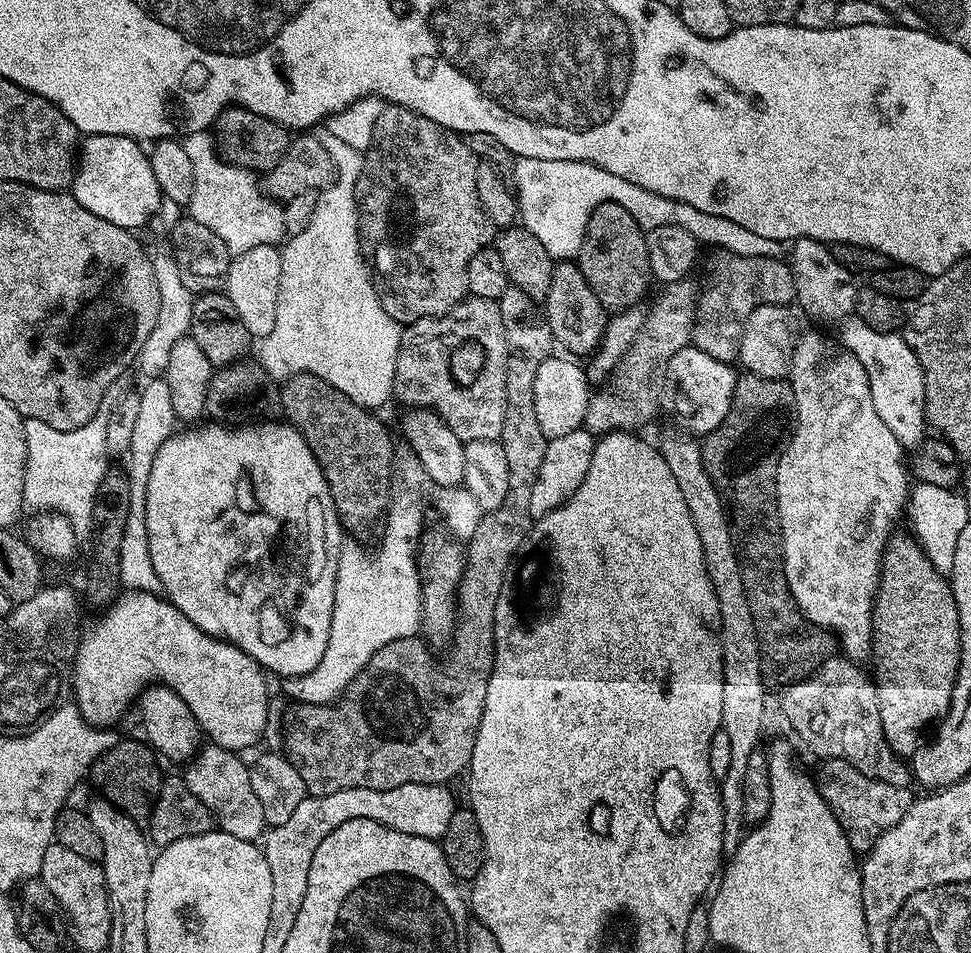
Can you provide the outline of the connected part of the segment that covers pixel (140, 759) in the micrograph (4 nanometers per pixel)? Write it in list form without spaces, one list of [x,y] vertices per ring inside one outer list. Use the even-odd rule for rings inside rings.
[[[117,739],[113,748],[105,750],[90,769],[90,780],[92,776],[97,790],[100,791],[97,793],[137,822],[151,816],[162,783],[161,761],[157,753],[143,739],[140,740]]]

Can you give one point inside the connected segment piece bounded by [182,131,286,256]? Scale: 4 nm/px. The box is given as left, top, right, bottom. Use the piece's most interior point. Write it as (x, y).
(227, 199)

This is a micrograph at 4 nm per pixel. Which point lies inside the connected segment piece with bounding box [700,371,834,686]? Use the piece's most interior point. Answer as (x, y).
(741, 455)

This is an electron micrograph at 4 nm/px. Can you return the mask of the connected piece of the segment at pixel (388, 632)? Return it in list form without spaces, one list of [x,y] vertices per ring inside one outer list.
[[[390,502],[386,513],[386,519],[383,521],[384,537],[380,540],[380,545],[376,548],[376,553],[371,556],[368,552],[363,552],[356,544],[345,543],[340,554],[340,565],[338,566],[338,574],[336,575],[336,589],[334,590],[334,618],[330,622],[330,642],[326,642],[326,654],[322,654],[322,662],[318,662],[318,666],[314,666],[314,670],[310,670],[310,674],[302,674],[295,678],[288,678],[283,681],[284,692],[288,696],[293,696],[293,701],[301,704],[335,704],[337,700],[343,696],[345,690],[356,675],[366,666],[366,662],[370,662],[370,658],[378,650],[382,650],[382,646],[386,646],[390,642],[398,642],[407,636],[415,637],[421,631],[420,627],[420,570],[418,567],[418,541],[422,535],[422,528],[416,522],[424,522],[424,520],[416,520],[416,518],[406,518],[404,516],[404,506],[398,506],[398,502]]]

